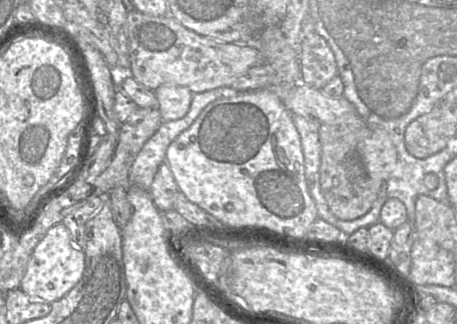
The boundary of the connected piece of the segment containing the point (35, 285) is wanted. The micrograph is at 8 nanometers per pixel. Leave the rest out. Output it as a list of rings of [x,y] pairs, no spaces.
[[[57,224],[50,228],[35,247],[19,289],[25,294],[53,303],[63,298],[82,278],[85,270],[85,254],[70,241],[67,228]]]

